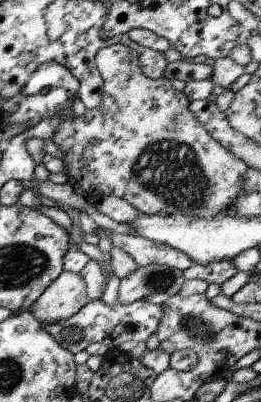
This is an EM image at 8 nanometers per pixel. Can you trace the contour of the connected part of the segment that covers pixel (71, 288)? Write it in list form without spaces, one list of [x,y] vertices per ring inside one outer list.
[[[62,271],[27,310],[41,325],[64,321],[89,301],[78,274]]]

